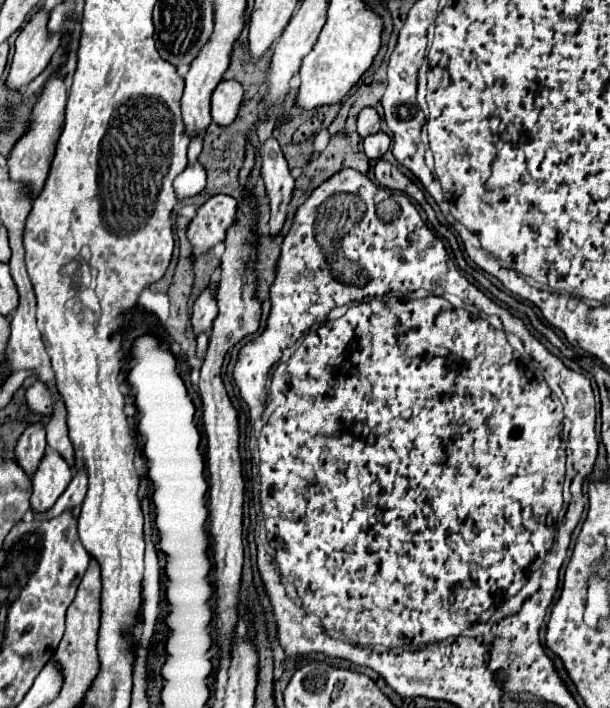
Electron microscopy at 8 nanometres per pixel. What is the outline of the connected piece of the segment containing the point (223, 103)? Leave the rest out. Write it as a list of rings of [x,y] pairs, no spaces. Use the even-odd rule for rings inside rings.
[[[220,81],[212,93],[212,119],[218,125],[230,125],[242,101],[242,85],[238,81]]]

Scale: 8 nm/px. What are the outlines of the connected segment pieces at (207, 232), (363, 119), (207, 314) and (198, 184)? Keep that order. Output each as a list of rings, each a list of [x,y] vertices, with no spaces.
[[[212,195],[202,207],[198,207],[196,215],[192,217],[192,221],[186,227],[186,237],[192,243],[192,247],[198,253],[206,253],[214,245],[224,243],[228,229],[236,223],[236,211],[238,211],[238,201],[234,197],[230,197],[230,195]]]
[[[370,107],[362,109],[360,115],[358,115],[358,121],[356,121],[356,131],[358,131],[358,135],[362,139],[368,137],[368,135],[374,135],[376,131],[380,131],[380,117],[378,117],[378,113],[374,109],[370,109]]]
[[[208,289],[202,291],[202,295],[194,303],[194,313],[192,313],[192,329],[196,335],[212,333],[212,323],[218,315],[218,305],[216,299],[210,295]]]
[[[194,163],[186,167],[176,179],[174,179],[174,191],[178,199],[194,197],[206,187],[206,173],[200,163]]]

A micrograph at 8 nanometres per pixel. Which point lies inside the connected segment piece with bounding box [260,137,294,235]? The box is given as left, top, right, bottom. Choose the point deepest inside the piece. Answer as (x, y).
(275, 172)

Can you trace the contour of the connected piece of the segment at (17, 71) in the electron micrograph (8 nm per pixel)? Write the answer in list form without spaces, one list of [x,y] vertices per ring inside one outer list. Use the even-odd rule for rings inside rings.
[[[40,9],[20,31],[16,39],[16,53],[6,79],[6,89],[20,91],[34,81],[50,63],[60,43],[56,37],[48,37],[46,29],[48,13]]]

